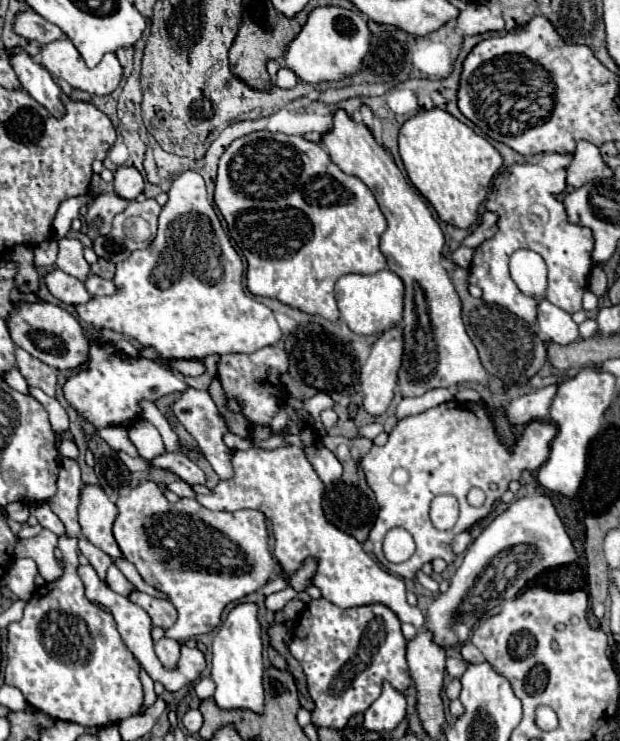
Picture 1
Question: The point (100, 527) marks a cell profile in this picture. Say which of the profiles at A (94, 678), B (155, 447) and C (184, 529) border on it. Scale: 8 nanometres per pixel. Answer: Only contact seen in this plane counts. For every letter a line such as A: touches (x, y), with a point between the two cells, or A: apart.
A: touches (77, 510)
B: apart
C: touches (112, 528)

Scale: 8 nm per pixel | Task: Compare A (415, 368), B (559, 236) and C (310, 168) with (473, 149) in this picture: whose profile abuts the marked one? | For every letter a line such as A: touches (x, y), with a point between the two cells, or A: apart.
A: touches (417, 191)
B: touches (490, 186)
C: apart

